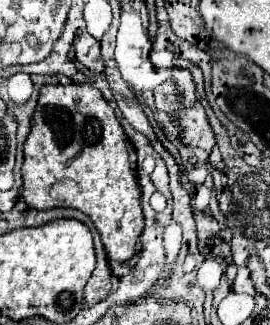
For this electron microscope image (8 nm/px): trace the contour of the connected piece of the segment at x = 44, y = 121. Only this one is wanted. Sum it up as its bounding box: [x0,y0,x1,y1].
[22,84,144,262]

